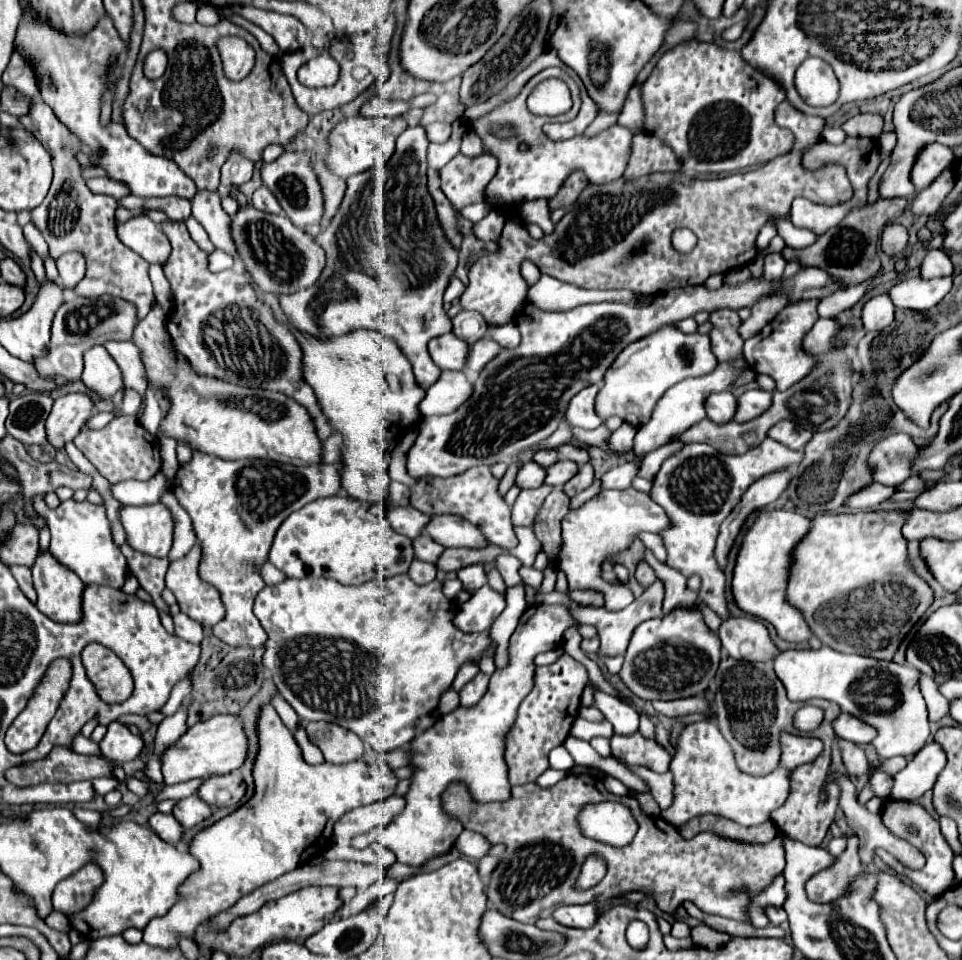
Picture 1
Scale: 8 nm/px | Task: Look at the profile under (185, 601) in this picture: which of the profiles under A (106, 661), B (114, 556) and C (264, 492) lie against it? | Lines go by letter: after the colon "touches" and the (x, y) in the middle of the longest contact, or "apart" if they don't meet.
A: apart
B: apart
C: touches (210, 583)

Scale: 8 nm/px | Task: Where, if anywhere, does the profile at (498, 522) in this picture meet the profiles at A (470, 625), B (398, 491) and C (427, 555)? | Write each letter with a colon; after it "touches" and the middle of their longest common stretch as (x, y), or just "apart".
A: apart
B: touches (410, 495)
C: apart

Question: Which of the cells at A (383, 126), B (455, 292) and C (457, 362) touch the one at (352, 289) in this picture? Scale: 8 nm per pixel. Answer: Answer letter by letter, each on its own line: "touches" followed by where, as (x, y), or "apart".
A: touches (395, 142)
B: touches (445, 288)
C: touches (429, 352)

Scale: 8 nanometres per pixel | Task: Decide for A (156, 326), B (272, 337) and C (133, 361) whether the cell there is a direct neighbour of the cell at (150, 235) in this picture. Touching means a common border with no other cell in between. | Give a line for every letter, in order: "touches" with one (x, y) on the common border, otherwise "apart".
A: apart
B: touches (169, 242)
C: apart

